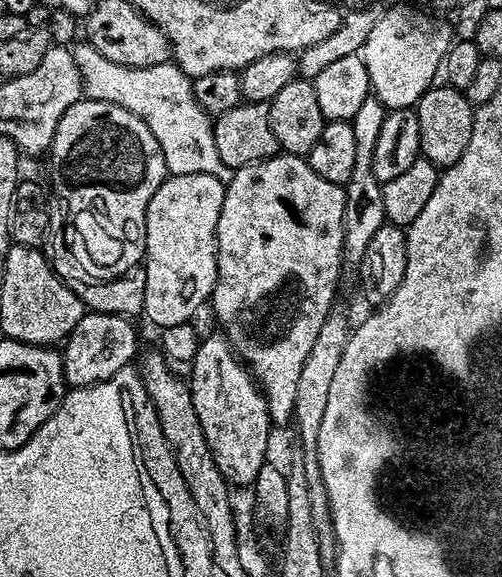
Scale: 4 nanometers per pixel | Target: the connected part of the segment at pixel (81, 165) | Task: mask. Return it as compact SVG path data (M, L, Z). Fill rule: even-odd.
M82 99L63 111L63 119L59 119L53 143L47 150L48 157L53 168L49 173L53 180L52 192L65 202L69 211L68 222L77 234L76 253L84 261L85 276L118 277L123 271L141 265L145 256L145 216L149 200L167 176L163 151L155 143L155 135L151 135L147 123L131 115L127 107Z

